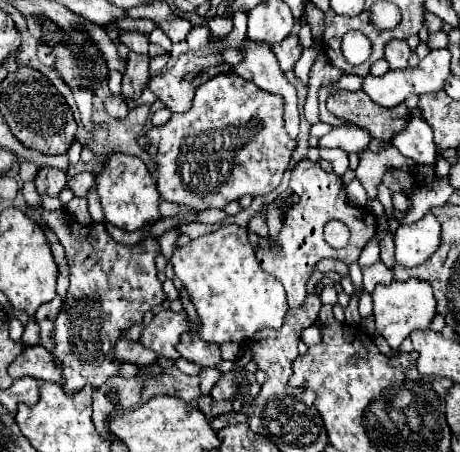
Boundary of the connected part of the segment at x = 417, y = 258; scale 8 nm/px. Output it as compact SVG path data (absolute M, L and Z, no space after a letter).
M433 213L411 225L399 225L395 231L395 259L399 265L421 265L441 245L441 227Z

